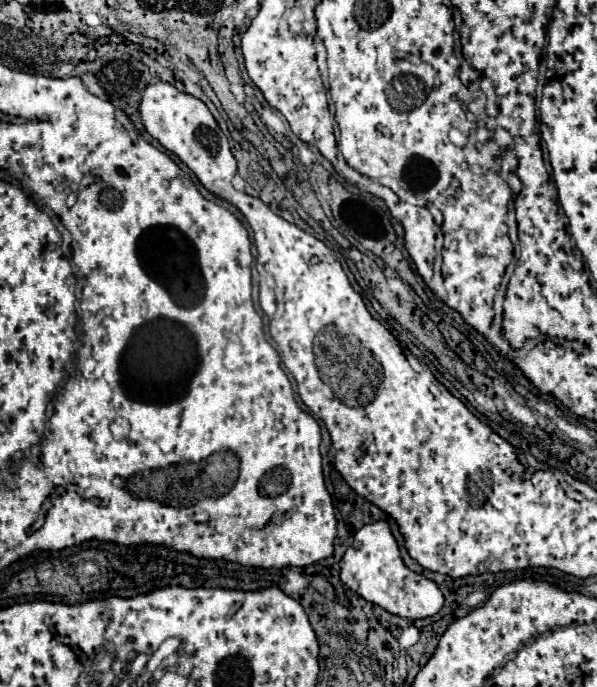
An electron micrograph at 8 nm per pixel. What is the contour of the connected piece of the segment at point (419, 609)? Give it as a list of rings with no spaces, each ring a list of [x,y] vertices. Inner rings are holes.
[[[384,520],[366,524],[356,532],[352,546],[346,550],[346,554],[340,562],[340,568],[342,568],[340,580],[350,590],[360,594],[370,604],[382,606],[390,614],[416,620],[416,618],[434,616],[444,606],[444,596],[442,596],[440,588],[432,580],[424,578],[422,574],[412,572],[404,564],[396,538],[392,536],[388,522],[384,522]]]

